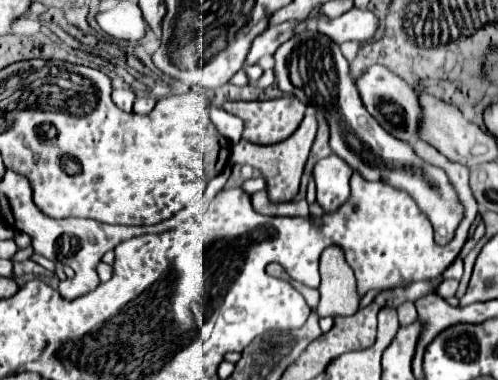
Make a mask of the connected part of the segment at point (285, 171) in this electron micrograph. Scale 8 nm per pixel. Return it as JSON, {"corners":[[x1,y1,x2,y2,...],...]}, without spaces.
{"corners":[[305,115,299,129,289,139,285,139,281,143,253,145,249,141,239,141,231,151,231,161,259,169,265,183,267,183,267,197,273,203,287,203,299,191,299,181,301,181,301,175,303,175,303,167,305,167,305,161,309,157,309,149,311,149,311,143,315,139,315,133,317,133,317,119,313,115]]}

